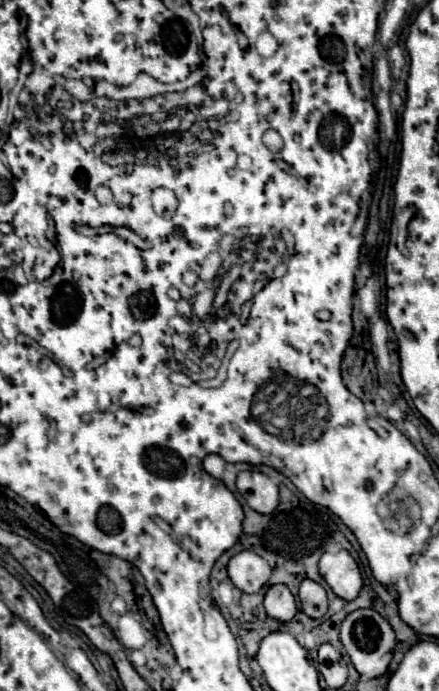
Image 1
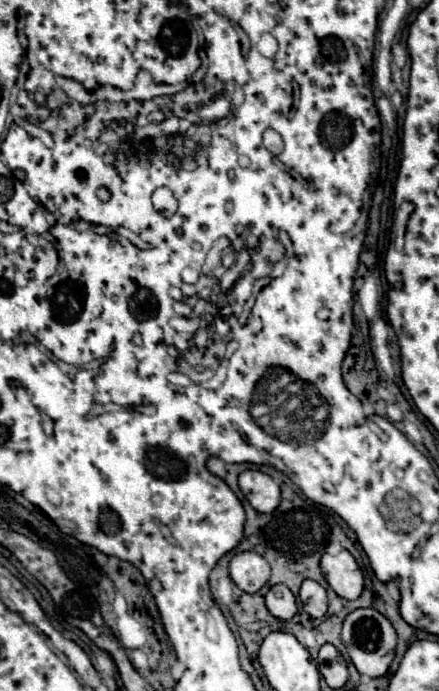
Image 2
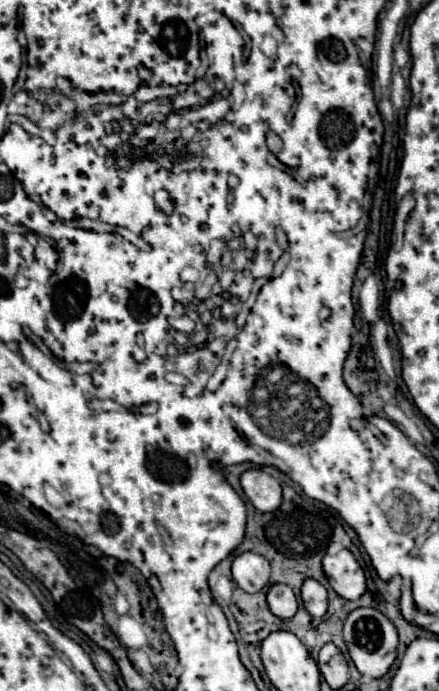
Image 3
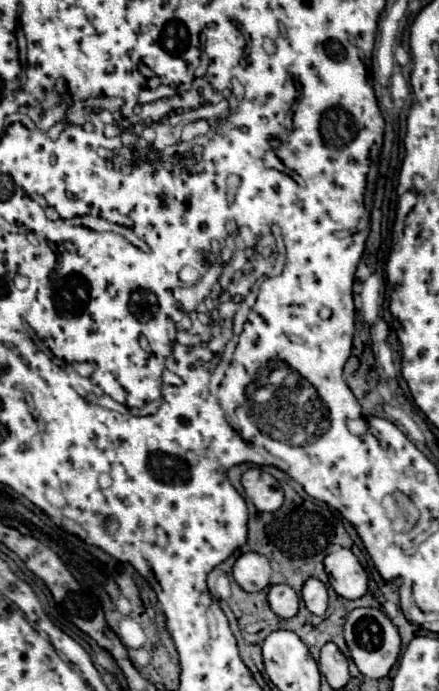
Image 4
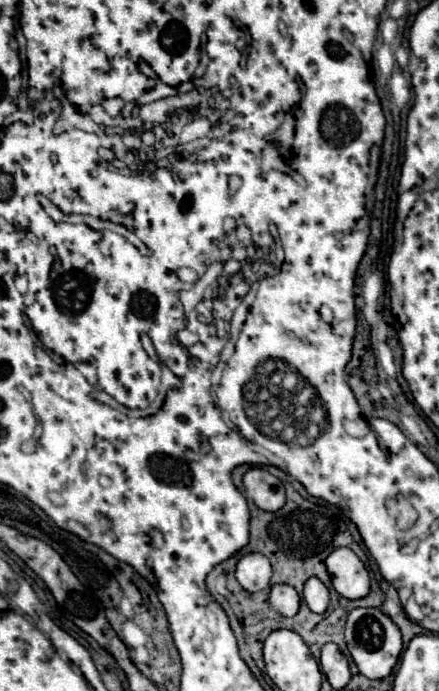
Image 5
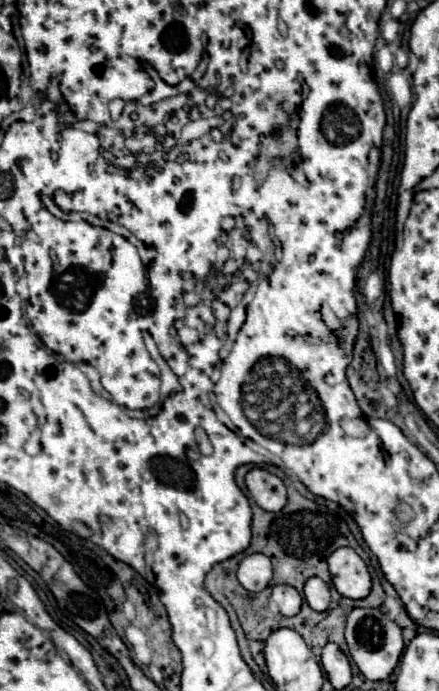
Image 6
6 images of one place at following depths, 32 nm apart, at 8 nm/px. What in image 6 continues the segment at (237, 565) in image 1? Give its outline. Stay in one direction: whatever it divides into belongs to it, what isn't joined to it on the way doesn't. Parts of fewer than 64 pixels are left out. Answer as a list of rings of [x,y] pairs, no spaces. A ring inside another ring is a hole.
[[[250,554],[238,566],[238,580],[248,592],[260,592],[270,584],[272,564],[264,554]]]

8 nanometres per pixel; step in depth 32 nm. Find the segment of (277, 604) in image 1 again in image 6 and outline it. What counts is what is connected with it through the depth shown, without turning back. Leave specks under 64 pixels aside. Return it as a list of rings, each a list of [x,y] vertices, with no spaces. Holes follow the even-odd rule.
[[[274,586],[272,600],[278,604],[278,610],[284,616],[296,616],[302,606],[302,596],[292,586]]]

